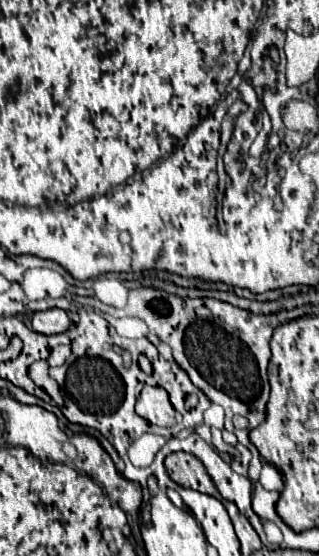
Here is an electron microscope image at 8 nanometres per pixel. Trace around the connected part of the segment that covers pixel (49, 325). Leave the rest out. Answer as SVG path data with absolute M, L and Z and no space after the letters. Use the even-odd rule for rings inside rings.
M48 309L48 311L38 311L32 317L32 329L42 335L56 335L64 333L70 327L68 313L62 309Z

